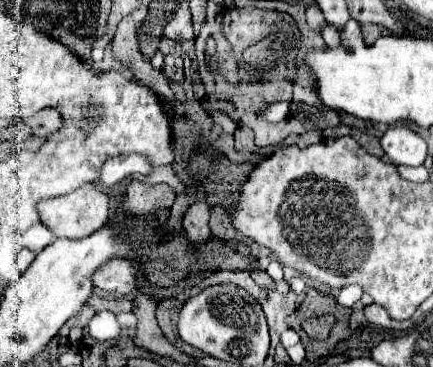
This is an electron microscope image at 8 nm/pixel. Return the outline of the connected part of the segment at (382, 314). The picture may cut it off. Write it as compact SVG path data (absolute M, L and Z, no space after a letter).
M371 304L371 306L367 306L367 308L365 308L365 316L367 316L367 320L369 320L371 324L381 326L381 328L407 330L407 328L413 324L413 320L407 320L407 322L395 322L395 320L391 320L389 314L387 314L387 310L381 308L379 304Z

